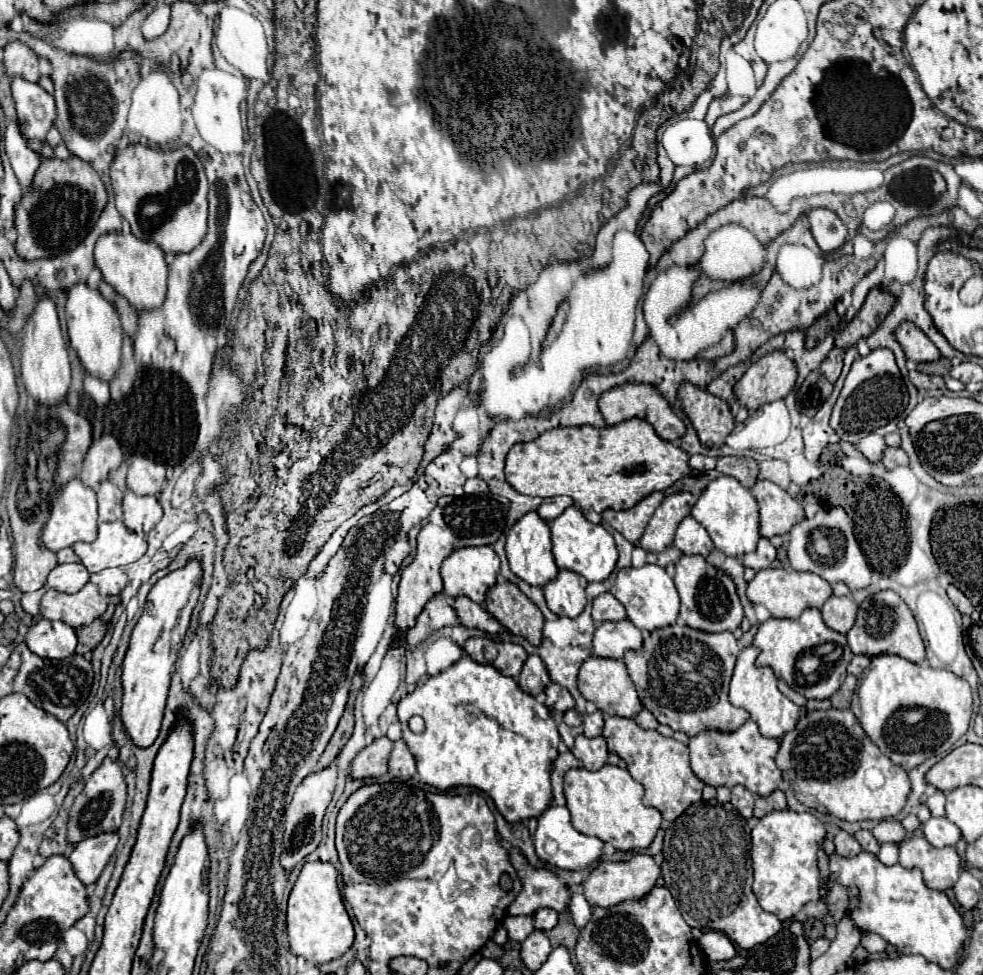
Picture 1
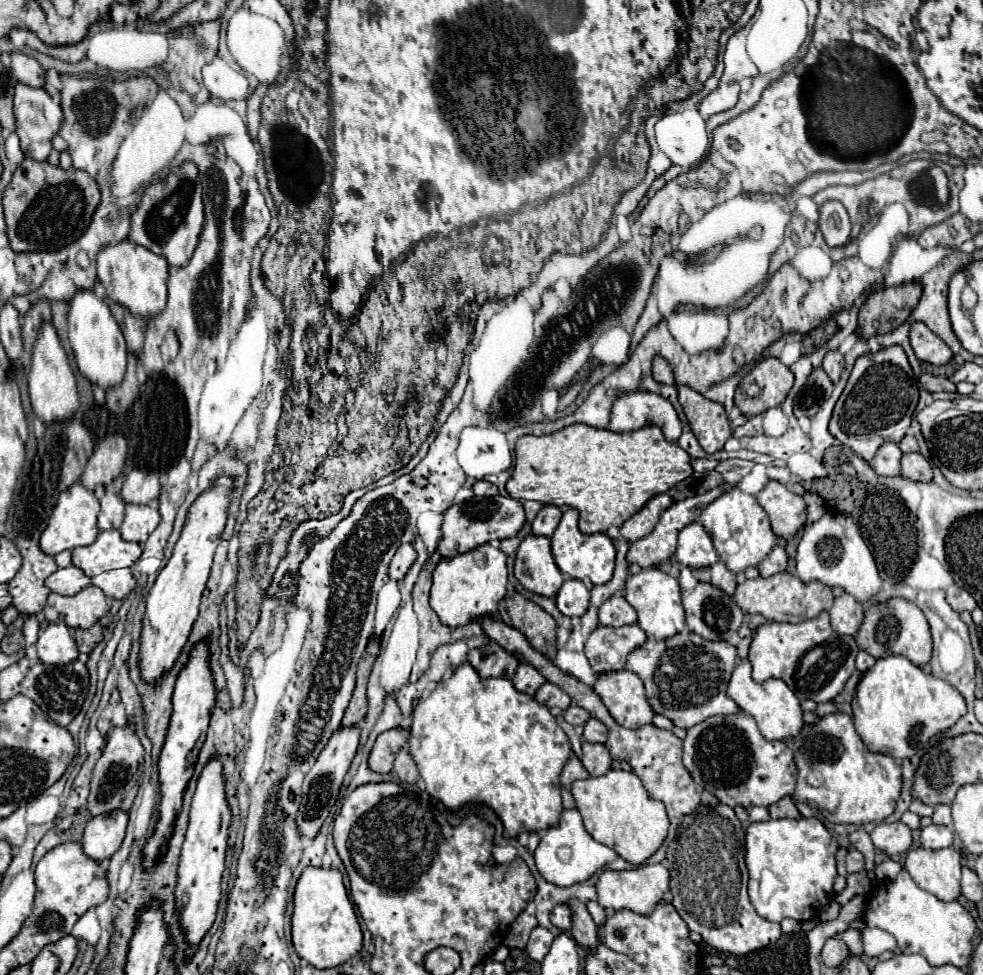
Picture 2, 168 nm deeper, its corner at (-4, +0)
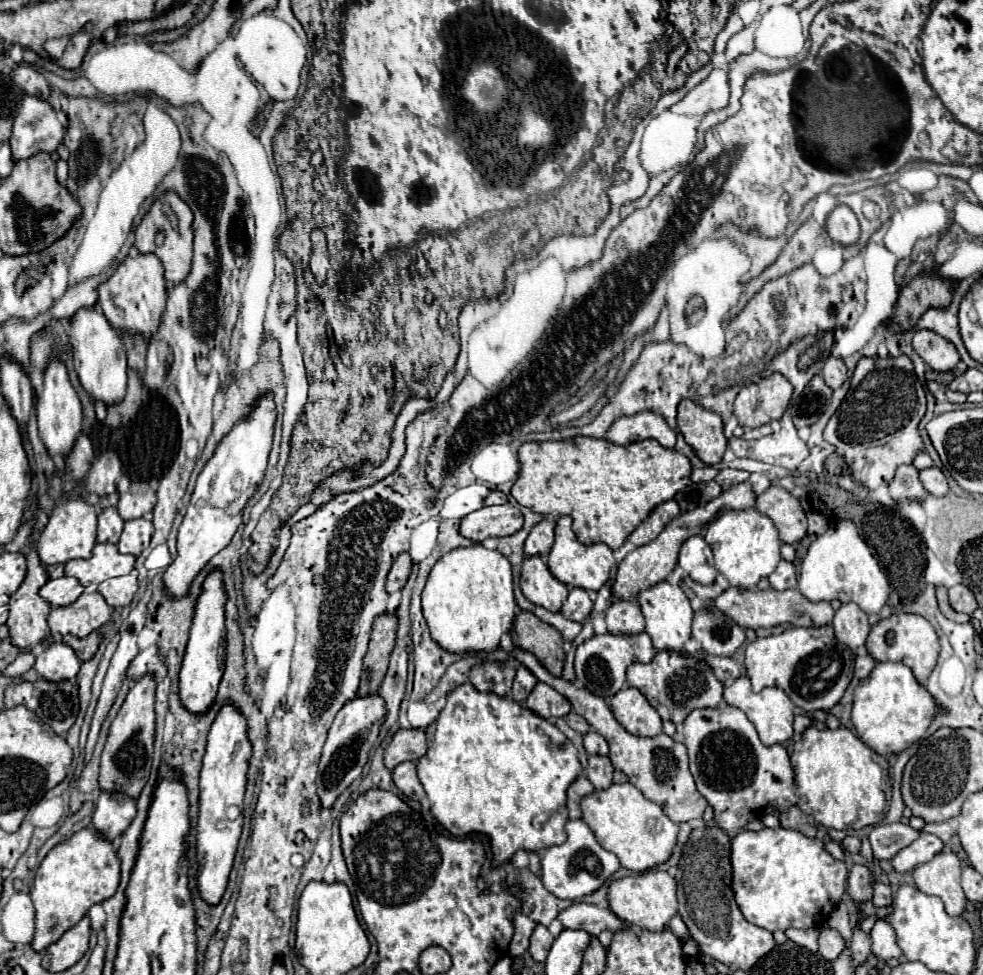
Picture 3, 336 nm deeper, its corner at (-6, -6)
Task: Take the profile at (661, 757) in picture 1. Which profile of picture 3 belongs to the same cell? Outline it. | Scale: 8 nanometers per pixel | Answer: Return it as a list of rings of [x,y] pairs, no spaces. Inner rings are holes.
[[[514,648],[514,656],[520,660],[520,664],[524,664],[540,682],[552,686],[556,692],[560,692],[570,704],[572,704],[572,710],[578,712],[580,716],[584,716],[588,720],[588,724],[606,738],[608,746],[610,746],[610,760],[612,760],[612,766],[620,772],[624,772],[630,782],[642,790],[642,794],[656,802],[658,806],[664,808],[664,814],[680,824],[680,822],[690,822],[690,820],[698,820],[702,818],[704,814],[704,808],[706,808],[706,800],[704,796],[696,790],[696,784],[694,784],[694,778],[688,770],[688,756],[686,756],[686,746],[672,740],[670,736],[666,734],[658,734],[658,736],[652,736],[652,738],[644,738],[644,736],[634,736],[630,732],[626,732],[618,722],[616,718],[612,716],[612,710],[610,706],[606,704],[606,700],[602,700],[600,696],[594,696],[592,692],[586,692],[586,688],[578,686],[576,682],[570,682],[566,678],[558,678],[558,676],[552,676],[544,666],[542,662],[532,654],[532,652],[526,652],[522,648]]]

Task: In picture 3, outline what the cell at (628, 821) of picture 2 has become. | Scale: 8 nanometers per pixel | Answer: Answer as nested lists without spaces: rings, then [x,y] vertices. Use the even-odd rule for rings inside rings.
[[[630,782],[612,784],[606,790],[596,790],[582,798],[582,820],[594,832],[598,844],[614,852],[620,864],[634,872],[650,870],[666,862],[676,844],[678,824],[674,824],[658,804],[644,798],[644,794]]]

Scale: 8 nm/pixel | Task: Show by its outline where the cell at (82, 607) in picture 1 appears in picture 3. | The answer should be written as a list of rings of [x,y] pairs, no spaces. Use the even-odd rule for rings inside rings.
[[[84,592],[70,606],[56,606],[56,608],[52,608],[52,612],[48,616],[48,626],[50,626],[52,632],[58,632],[62,636],[74,634],[78,638],[84,638],[92,630],[98,630],[102,624],[106,624],[110,620],[110,616],[112,616],[112,608],[106,604],[106,600],[102,600],[102,596],[98,592]]]

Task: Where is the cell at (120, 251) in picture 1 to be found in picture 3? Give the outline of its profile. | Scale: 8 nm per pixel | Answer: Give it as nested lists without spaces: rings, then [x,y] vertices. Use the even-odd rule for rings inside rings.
[[[138,254],[136,258],[126,256],[114,274],[98,286],[98,292],[98,302],[104,310],[104,316],[116,330],[128,330],[150,338],[162,320],[166,306],[166,278],[162,272],[162,262],[154,254]]]

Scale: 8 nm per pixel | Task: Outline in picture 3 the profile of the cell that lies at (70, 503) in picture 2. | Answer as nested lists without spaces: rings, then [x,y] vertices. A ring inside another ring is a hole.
[[[70,498],[54,506],[50,520],[38,540],[38,556],[46,566],[58,562],[66,564],[72,558],[90,558],[94,546],[96,546],[96,510],[82,498]]]

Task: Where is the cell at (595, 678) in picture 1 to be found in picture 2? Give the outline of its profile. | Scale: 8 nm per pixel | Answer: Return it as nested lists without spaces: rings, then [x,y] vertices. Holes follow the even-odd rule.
[[[620,670],[620,674],[604,674],[604,678],[596,680],[594,690],[612,718],[624,728],[636,730],[652,724],[654,710],[644,696],[642,680],[634,672]]]

